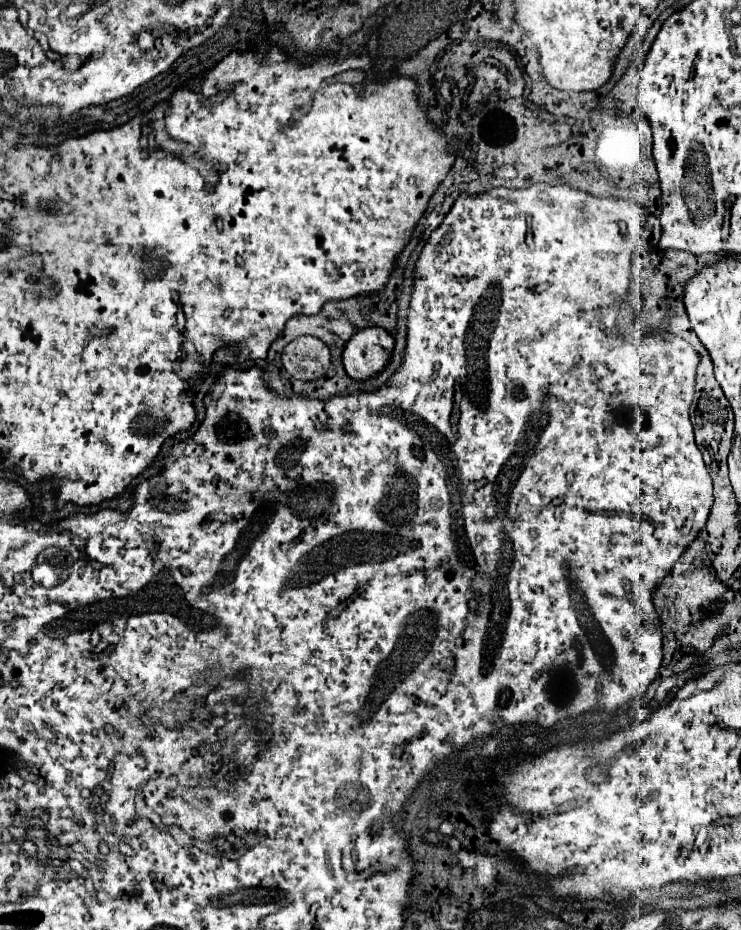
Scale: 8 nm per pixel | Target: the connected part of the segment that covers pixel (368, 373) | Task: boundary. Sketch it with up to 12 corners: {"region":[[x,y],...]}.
{"region":[[386,330],[356,332],[342,356],[358,382],[390,362],[394,338]]}

